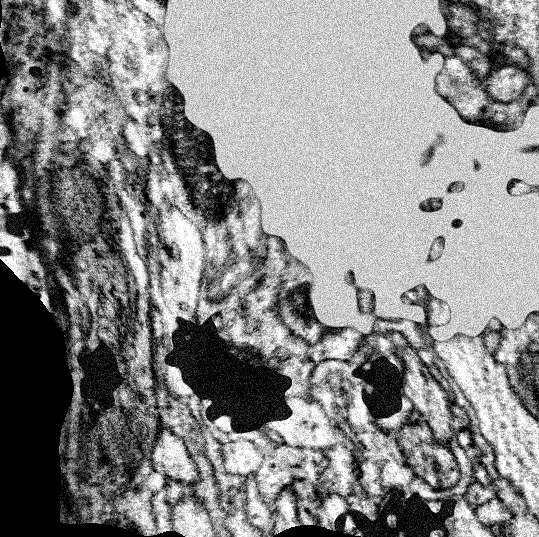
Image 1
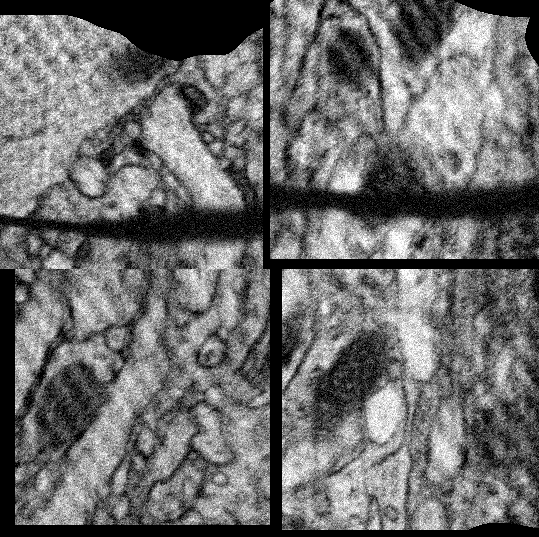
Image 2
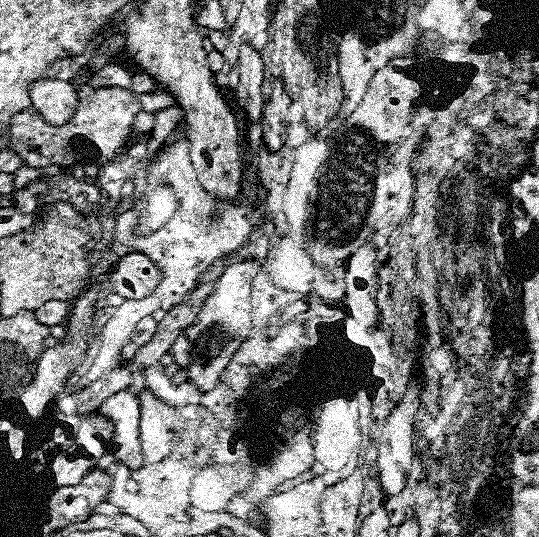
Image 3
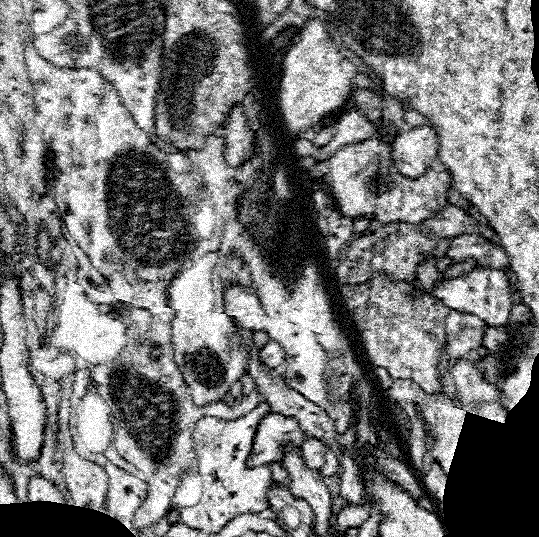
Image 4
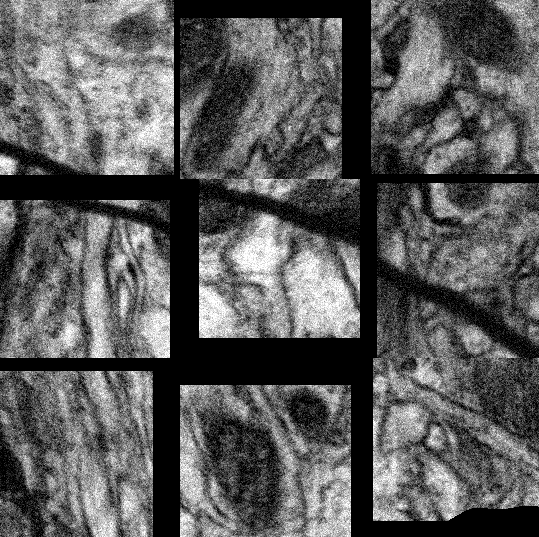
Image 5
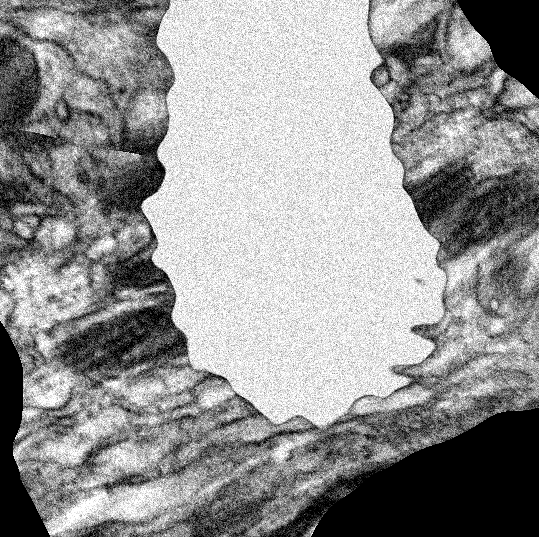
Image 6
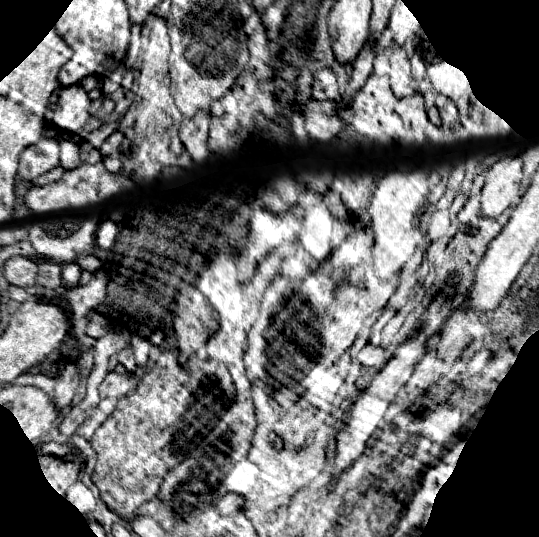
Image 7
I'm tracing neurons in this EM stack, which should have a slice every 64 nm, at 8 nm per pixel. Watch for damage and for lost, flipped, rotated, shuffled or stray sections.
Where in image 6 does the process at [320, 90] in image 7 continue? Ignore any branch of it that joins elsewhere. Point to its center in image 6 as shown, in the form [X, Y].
[23, 227]

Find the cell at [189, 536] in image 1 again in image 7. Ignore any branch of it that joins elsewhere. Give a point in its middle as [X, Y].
[502, 188]

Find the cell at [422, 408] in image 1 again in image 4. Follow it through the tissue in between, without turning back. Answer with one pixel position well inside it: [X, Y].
[305, 486]

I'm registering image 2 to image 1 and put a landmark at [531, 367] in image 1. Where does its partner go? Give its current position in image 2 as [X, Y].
[80, 386]

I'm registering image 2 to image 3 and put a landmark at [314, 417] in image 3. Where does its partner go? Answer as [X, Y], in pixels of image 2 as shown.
[364, 400]

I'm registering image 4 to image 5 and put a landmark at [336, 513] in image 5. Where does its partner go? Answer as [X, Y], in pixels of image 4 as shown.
[228, 473]

